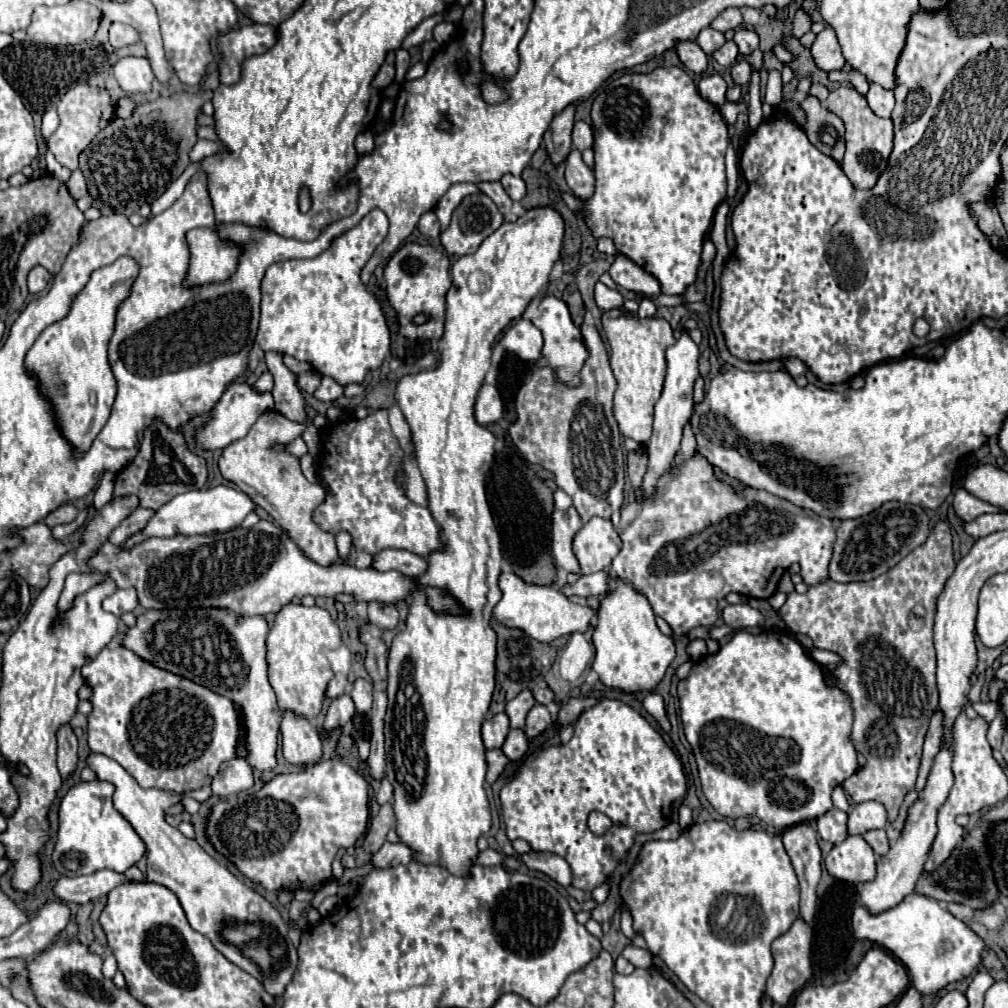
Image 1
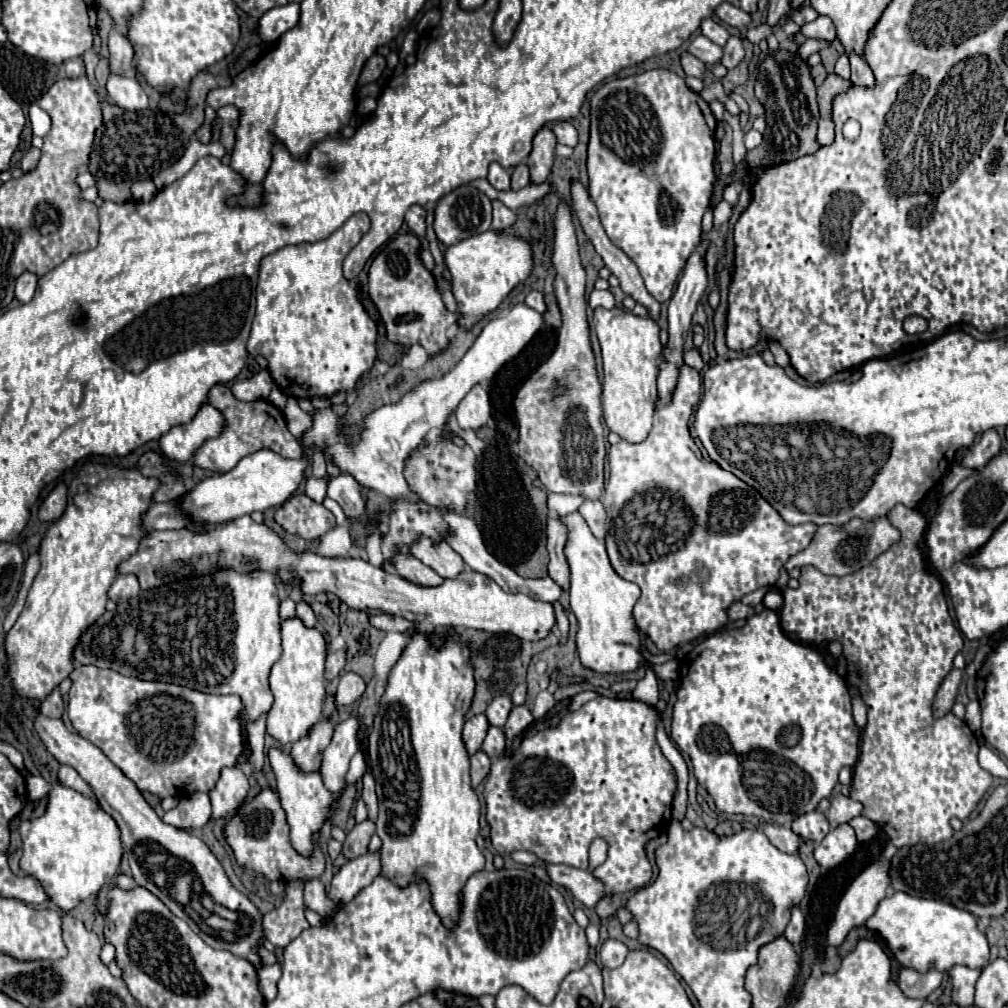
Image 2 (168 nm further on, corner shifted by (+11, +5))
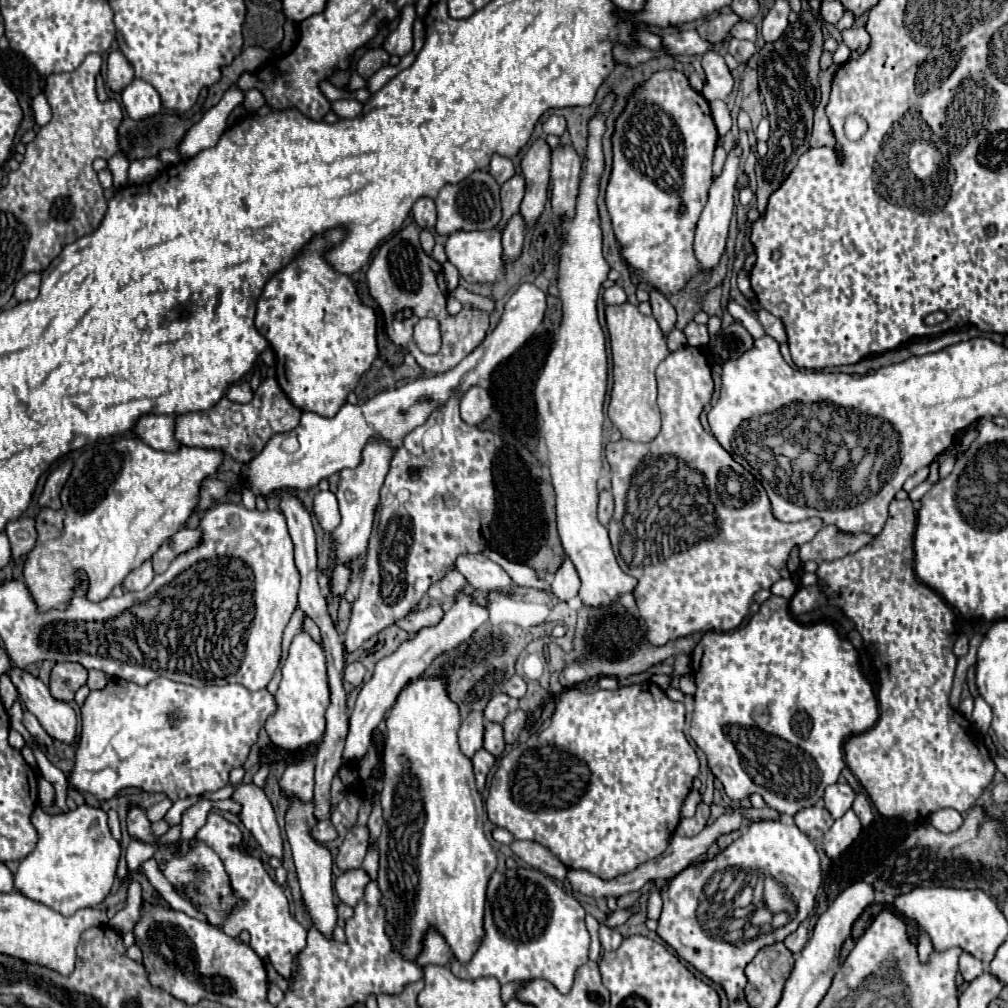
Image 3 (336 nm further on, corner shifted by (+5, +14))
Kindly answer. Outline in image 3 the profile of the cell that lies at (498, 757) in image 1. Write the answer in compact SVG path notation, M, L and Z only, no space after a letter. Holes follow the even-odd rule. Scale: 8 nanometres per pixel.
M482 748L482 750L478 750L478 752L476 752L476 756L472 758L472 764L474 764L474 776L476 776L476 786L478 786L478 790L480 790L480 792L484 790L486 776L488 776L490 768L494 766L494 762L496 762L496 758L494 758L490 752L486 752L484 748Z

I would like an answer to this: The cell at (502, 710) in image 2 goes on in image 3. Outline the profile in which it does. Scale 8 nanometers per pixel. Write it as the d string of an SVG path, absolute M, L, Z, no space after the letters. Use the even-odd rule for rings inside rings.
M496 694L488 706L484 708L484 718L488 722L496 722L496 724L502 724L504 718L508 716L508 696L506 694Z

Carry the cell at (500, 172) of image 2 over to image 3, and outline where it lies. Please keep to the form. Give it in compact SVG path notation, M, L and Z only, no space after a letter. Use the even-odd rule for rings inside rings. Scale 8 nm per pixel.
M494 154L490 160L490 168L488 172L494 176L494 180L498 184L504 184L506 180L510 180L514 176L514 164L510 158L504 158L500 154Z

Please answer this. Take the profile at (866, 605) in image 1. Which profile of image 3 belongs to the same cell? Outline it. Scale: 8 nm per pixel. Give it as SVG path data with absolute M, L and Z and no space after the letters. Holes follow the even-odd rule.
M892 500L886 526L878 536L872 538L870 544L844 558L822 562L816 574L822 578L824 584L800 586L790 600L792 614L809 613L824 602L840 606L842 612L856 622L866 650L871 652L871 659L876 660L874 666L877 667L880 678L880 718L870 730L854 734L846 740L844 760L862 788L868 792L876 810L882 816L898 816L906 822L930 816L940 808L954 808L958 812L970 810L978 796L992 784L996 772L996 766L980 736L976 744L968 730L958 722L964 718L948 702L956 668L952 646L959 632L952 608L914 574L914 530L916 514L912 502Z

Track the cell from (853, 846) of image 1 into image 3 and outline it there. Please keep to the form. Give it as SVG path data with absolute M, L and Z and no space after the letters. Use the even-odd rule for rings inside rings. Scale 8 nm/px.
M848 810L826 832L826 836L824 836L824 852L830 858L840 856L858 838L858 834L860 834L860 820L852 810Z

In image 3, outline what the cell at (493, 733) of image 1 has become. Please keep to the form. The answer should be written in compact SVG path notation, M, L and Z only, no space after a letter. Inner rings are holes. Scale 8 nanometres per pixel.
M482 712L468 714L468 718L462 722L458 730L458 742L462 754L472 758L482 748L482 738L484 738L484 714Z

